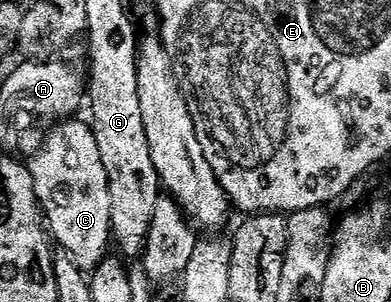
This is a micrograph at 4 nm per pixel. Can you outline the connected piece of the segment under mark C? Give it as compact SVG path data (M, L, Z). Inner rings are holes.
M76 121L55 123L26 165L55 245L69 254L80 270L92 272L109 256L108 244L113 241L110 184L91 125Z

